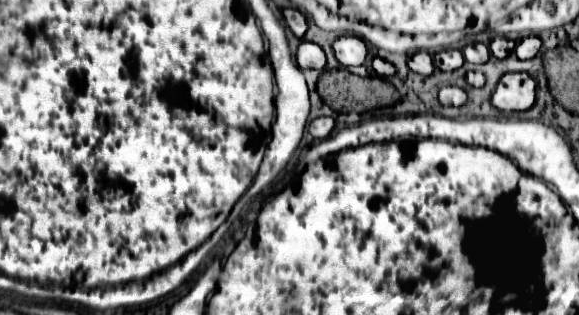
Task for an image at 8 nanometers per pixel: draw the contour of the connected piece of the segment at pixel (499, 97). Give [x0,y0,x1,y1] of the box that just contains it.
[492,73,536,111]

